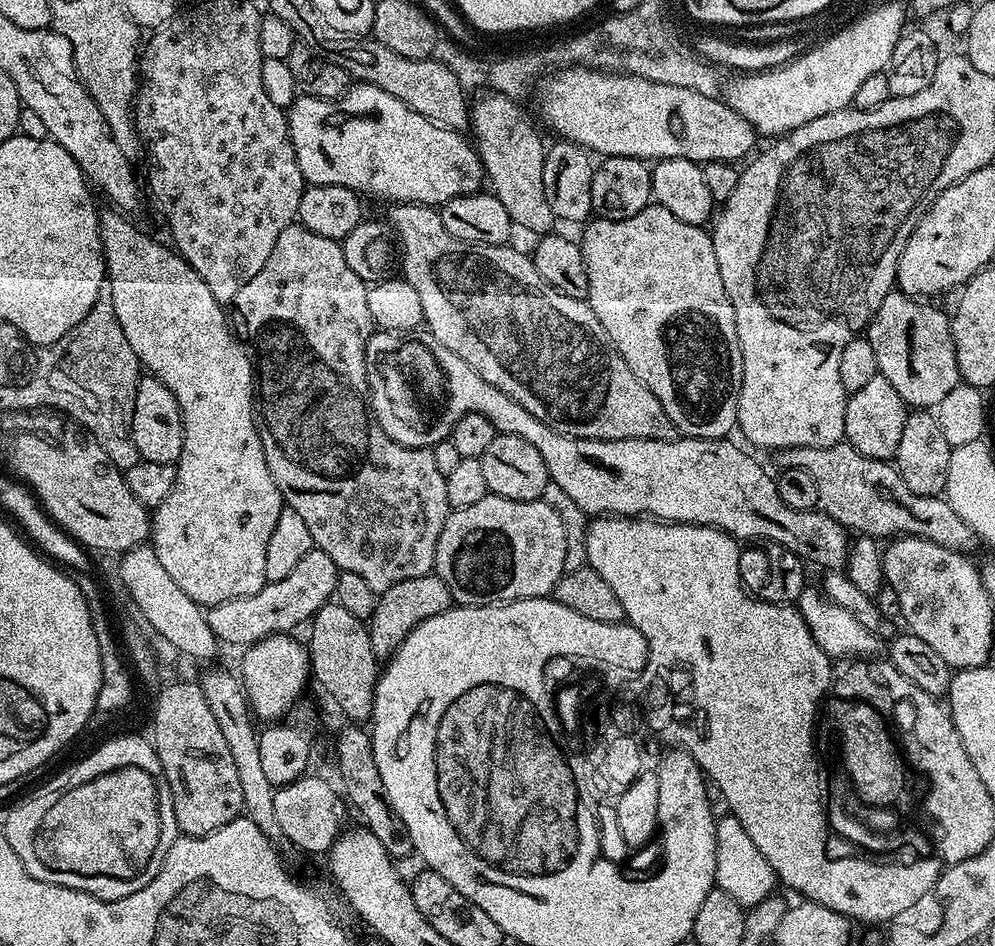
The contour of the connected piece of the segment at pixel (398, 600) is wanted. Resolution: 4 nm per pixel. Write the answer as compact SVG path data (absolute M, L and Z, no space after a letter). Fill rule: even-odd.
M435 574L422 578L406 578L406 582L394 582L390 590L379 593L376 609L368 624L370 642L374 646L377 661L387 662L402 646L402 642L426 618L442 614L453 607L454 601L446 582Z

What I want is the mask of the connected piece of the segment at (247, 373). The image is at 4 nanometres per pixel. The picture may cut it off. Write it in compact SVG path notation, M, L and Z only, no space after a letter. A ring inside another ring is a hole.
M116 210L100 212L100 237L104 243L104 266L106 269L106 291L112 296L114 314L118 318L118 326L122 326L122 334L126 334L126 342L130 342L130 350L139 358L141 365L157 380L163 382L166 390L174 394L174 398L180 407L182 422L184 423L184 441L182 442L182 454L176 461L176 481L166 494L166 502L162 502L151 513L152 531L150 533L150 547L154 554L158 554L158 562L162 562L166 574L190 594L195 604L211 606L221 604L234 598L246 598L250 594L258 594L268 583L266 578L266 546L270 543L270 534L274 534L274 526L278 523L278 514L284 509L285 502L280 497L278 486L274 486L274 478L270 478L270 470L266 466L266 454L262 450L262 442L258 438L256 429L256 418L254 415L254 377L252 374L252 363L248 361L248 353L245 352L243 344L236 339L231 327L229 317L225 309L210 294L206 282L198 278L193 270L179 252L173 250L167 243L159 244L152 236L147 236L140 228L135 228L127 215Z

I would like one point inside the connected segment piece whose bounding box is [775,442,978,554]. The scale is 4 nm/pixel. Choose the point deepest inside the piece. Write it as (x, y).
(868, 497)

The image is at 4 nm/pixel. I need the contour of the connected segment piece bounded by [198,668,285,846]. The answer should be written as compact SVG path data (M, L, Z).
M212 668L204 677L199 677L198 683L206 698L206 706L210 706L222 735L226 737L226 746L230 746L230 755L234 757L234 766L238 769L238 783L242 786L243 815L250 822L254 822L254 826L258 826L258 830L262 830L262 834L266 834L272 844L280 846L285 843L285 838L282 826L278 826L278 817L274 810L274 794L277 788L267 780L262 771L262 761L258 754L258 728L252 725L254 716L248 707L243 683L233 673L232 676L220 668Z

